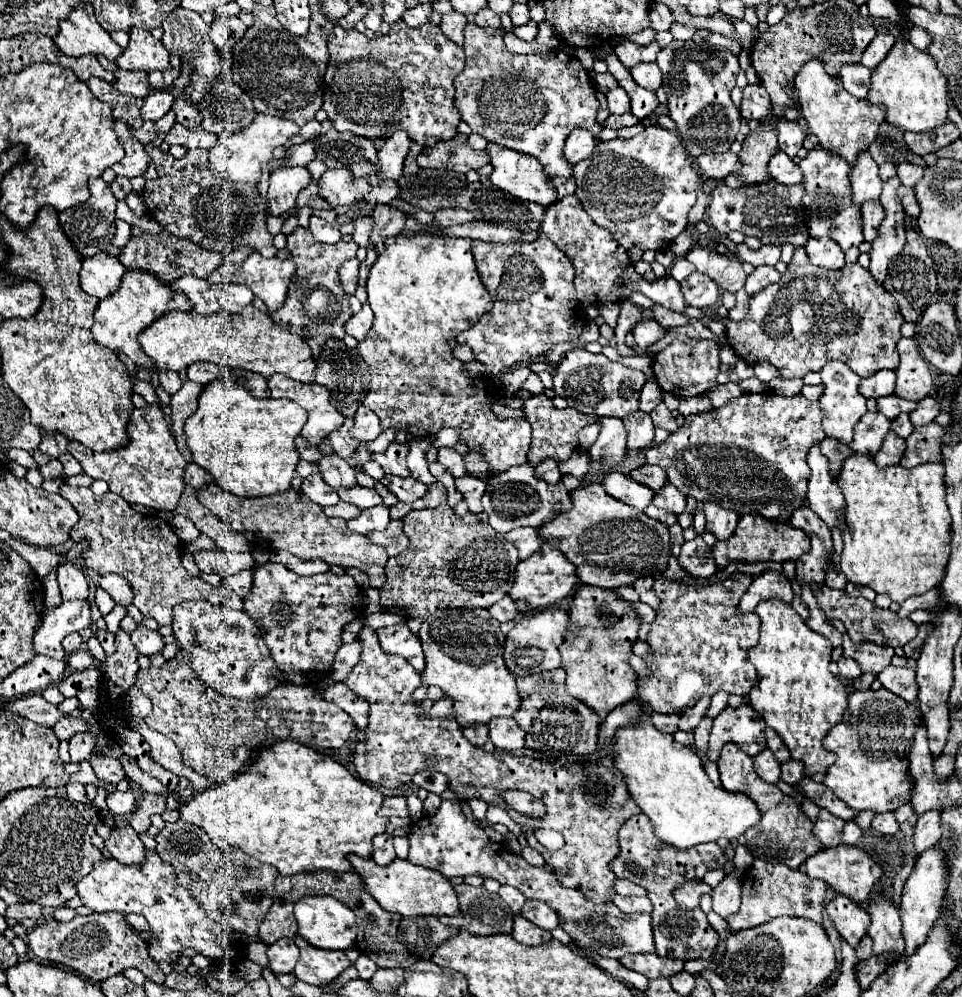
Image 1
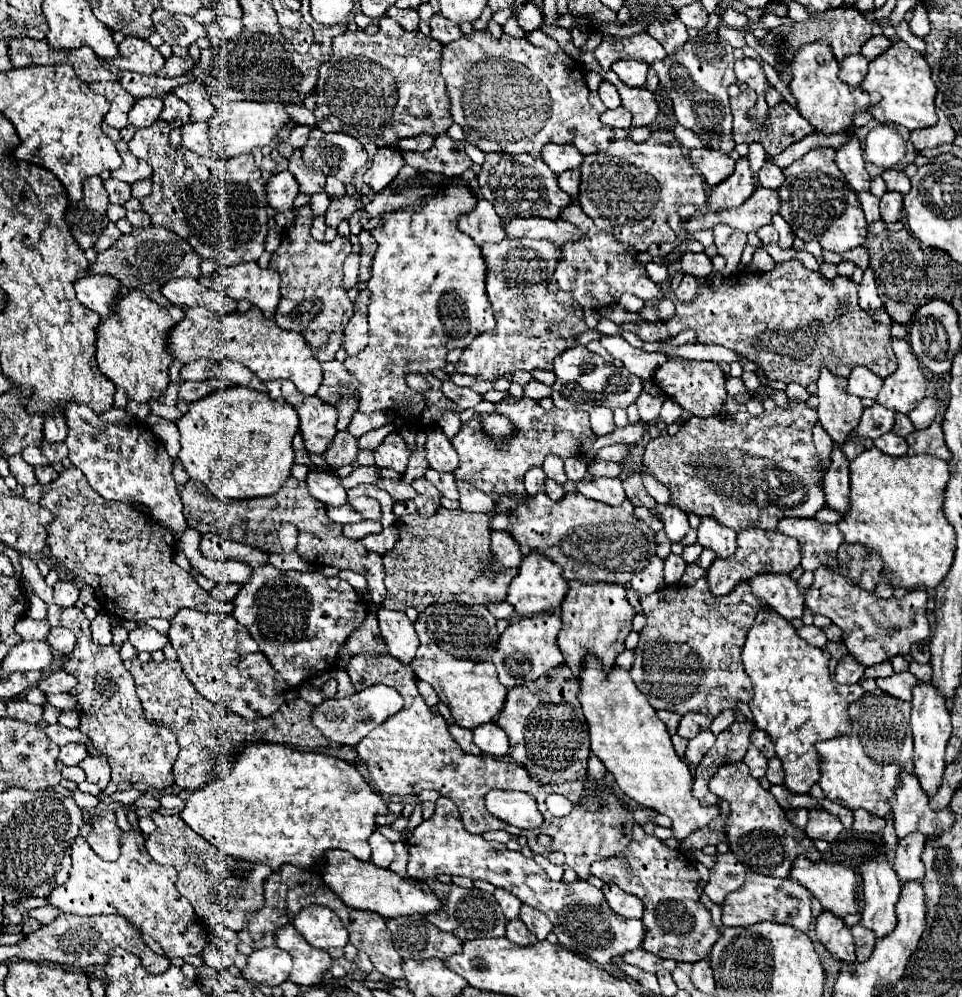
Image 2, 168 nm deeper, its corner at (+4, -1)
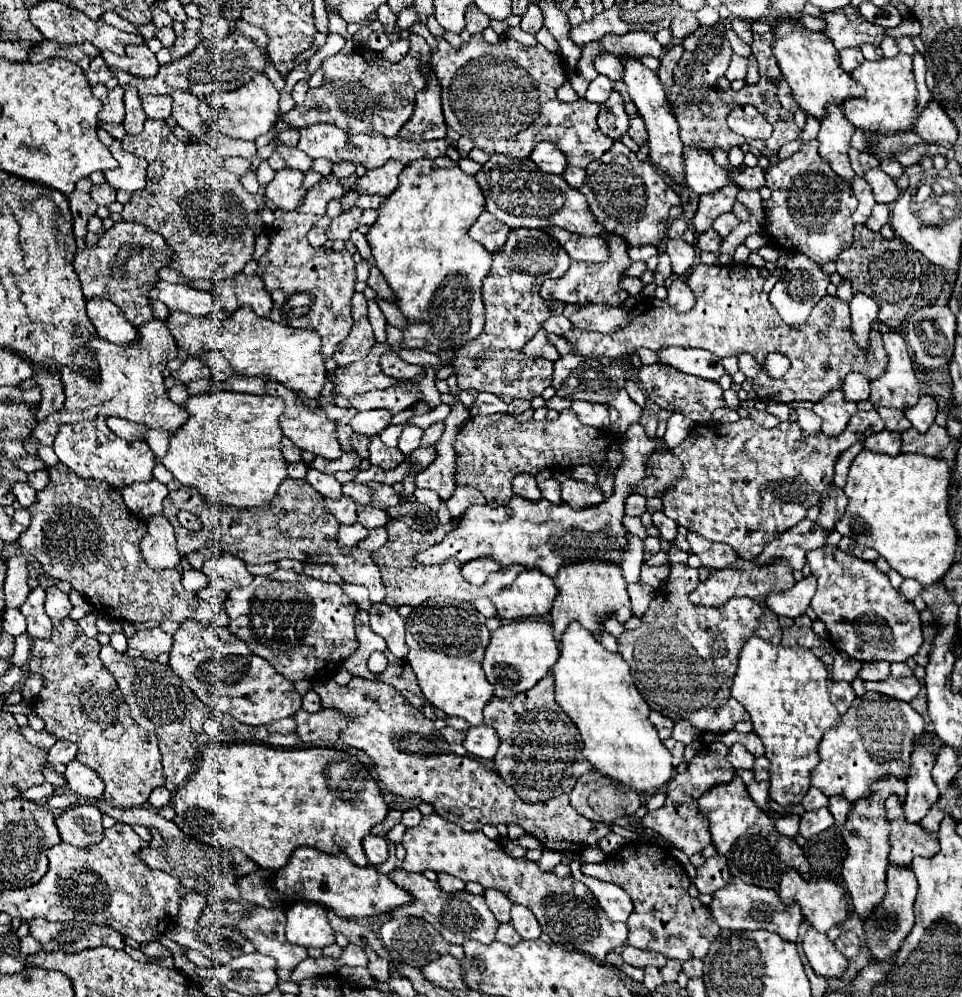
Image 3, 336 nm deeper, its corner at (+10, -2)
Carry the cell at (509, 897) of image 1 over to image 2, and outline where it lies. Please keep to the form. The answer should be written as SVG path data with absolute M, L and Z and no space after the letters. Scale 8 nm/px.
M498 888L498 890L494 892L494 896L496 896L498 904L502 906L502 910L504 910L504 916L506 916L508 920L512 920L512 918L518 918L518 912L520 912L520 906L522 906L522 902L520 902L520 900L518 900L514 894L510 894L510 892L506 892L506 890Z

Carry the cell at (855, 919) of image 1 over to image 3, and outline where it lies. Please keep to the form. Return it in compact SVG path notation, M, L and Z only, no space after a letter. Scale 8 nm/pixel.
M808 927L802 947L812 971L818 977L836 979L846 973L848 959L836 951L834 943L828 941L826 935L820 935L818 931L812 931L812 927Z

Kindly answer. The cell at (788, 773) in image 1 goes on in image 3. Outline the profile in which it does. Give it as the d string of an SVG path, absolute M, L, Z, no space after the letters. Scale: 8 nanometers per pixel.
M756 757L754 767L752 767L754 779L756 779L756 781L768 781L768 779L770 779L770 775L768 775L768 767L770 767L770 763L768 763L766 757Z

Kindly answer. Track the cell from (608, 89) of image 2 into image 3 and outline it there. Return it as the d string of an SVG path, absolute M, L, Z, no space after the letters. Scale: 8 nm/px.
M598 75L590 85L588 85L588 91L586 91L586 101L592 101L592 103L604 103L604 99L608 99L608 95L612 93L612 81L604 75Z

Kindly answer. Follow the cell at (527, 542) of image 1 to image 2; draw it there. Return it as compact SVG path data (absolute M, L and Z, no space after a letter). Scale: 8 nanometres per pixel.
M498 530L498 532L492 532L492 552L496 554L496 558L504 564L504 566L514 566L518 568L520 562L522 562L522 552L520 552L520 546L516 542L516 538L504 530Z

